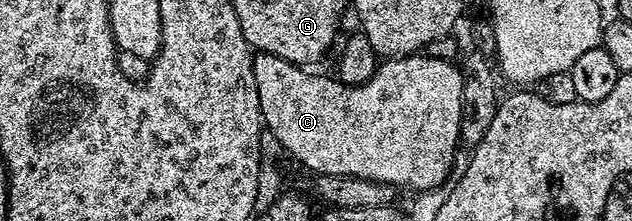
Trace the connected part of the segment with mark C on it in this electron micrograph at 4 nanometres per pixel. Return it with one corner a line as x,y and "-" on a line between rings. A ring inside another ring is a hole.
424,54
412,56
395,56
385,58
378,63
375,74
362,84
345,84
342,80
329,76
316,76
313,70
287,62
278,56
254,55
253,69
255,70
255,86
259,90
259,106
264,127
281,143
282,149
289,152
301,164
306,164
313,174
323,176
354,176
363,180
373,180
376,184
384,184
397,188
413,188
414,193
427,192
438,188
449,179
449,171
453,169
453,157
458,155
461,122
461,103
464,100
464,82
462,69
453,60
440,60

